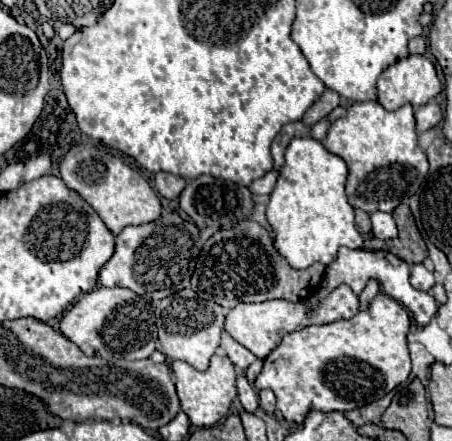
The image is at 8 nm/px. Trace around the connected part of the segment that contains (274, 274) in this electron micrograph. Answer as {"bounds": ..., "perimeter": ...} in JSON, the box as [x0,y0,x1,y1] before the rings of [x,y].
{"bounds":[191,220,323,308],"perimeter":[[[243,220],[237,226],[215,232],[203,244],[195,272],[191,276],[191,288],[199,294],[199,298],[211,300],[225,308],[233,308],[239,302],[299,302],[309,298],[319,288],[323,274],[323,264],[315,264],[307,270],[293,270],[287,260],[275,252],[271,234],[261,224],[253,220]]]}

